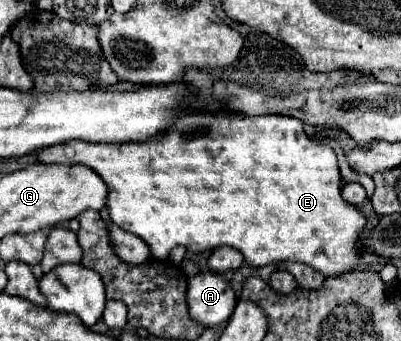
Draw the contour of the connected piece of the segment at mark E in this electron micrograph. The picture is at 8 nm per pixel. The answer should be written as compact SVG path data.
M188 114L170 124L164 136L150 142L64 142L34 154L44 164L84 164L92 168L108 186L106 208L112 222L140 236L150 246L152 256L160 260L166 260L178 244L192 252L232 246L254 266L290 260L308 264L328 278L350 272L362 258L358 234L366 218L358 208L340 198L342 178L336 154L330 146L312 142L296 118Z

